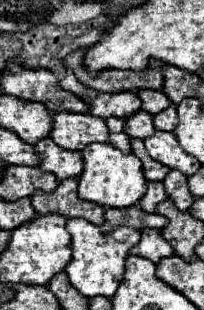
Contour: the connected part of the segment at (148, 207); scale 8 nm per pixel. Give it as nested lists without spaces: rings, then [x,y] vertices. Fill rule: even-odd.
[[[148,182],[148,192],[144,194],[142,202],[138,204],[144,212],[156,212],[156,206],[166,200],[168,194],[164,190],[164,184],[162,182]]]

